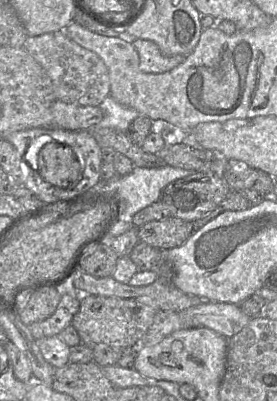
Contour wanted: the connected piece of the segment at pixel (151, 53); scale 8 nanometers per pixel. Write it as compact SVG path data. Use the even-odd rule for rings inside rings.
M119 36L131 42L139 55L139 67L145 73L159 74L172 70L183 62L184 56L167 56L153 41Z

